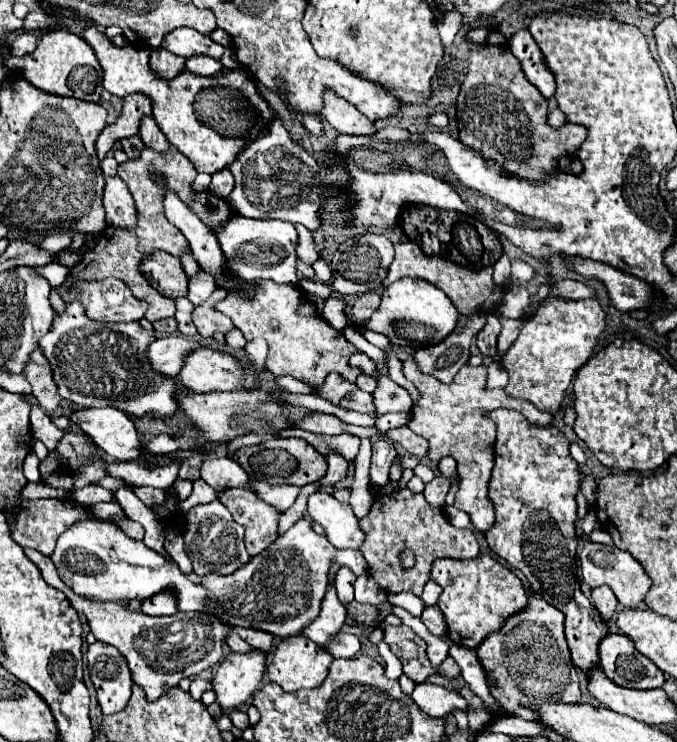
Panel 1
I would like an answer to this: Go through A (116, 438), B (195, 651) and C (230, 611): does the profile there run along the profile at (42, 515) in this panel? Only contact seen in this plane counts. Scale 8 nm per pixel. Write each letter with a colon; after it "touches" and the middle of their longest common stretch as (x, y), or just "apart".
A: apart
B: touches (36, 550)
C: touches (63, 532)

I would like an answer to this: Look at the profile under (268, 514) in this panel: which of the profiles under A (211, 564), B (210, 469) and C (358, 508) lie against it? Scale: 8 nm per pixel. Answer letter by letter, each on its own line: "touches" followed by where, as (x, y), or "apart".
A: touches (242, 528)
B: touches (232, 487)
C: apart

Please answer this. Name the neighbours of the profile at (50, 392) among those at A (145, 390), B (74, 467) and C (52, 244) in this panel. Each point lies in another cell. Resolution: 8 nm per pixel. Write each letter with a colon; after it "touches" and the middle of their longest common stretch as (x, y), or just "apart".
A: touches (51, 372)
B: apart
C: apart

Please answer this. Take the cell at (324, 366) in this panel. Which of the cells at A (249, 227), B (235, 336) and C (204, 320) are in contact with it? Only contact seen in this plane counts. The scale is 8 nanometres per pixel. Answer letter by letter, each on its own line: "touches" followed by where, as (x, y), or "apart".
A: touches (274, 281)
B: touches (241, 331)
C: touches (221, 312)

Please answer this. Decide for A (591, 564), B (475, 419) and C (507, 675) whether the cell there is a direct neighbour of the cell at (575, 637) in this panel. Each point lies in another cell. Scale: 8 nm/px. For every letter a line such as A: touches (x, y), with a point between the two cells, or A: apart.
A: touches (577, 562)
B: touches (514, 410)
C: touches (563, 624)

